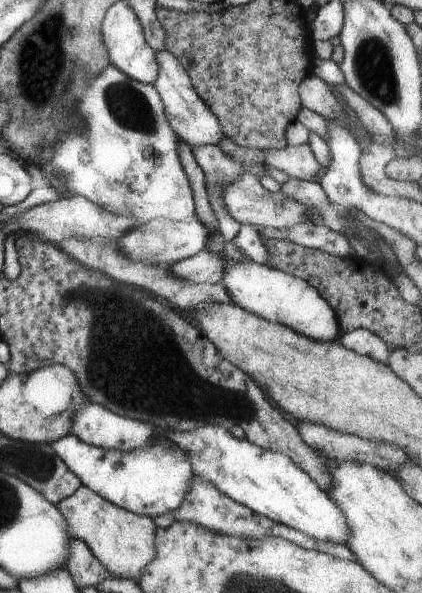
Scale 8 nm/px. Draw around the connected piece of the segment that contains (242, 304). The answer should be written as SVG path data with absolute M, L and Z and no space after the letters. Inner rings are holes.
M244 260L235 263L227 261L220 282L229 293L231 304L247 313L263 317L265 321L285 325L313 341L333 341L341 334L333 309L307 281L267 267L265 264Z

